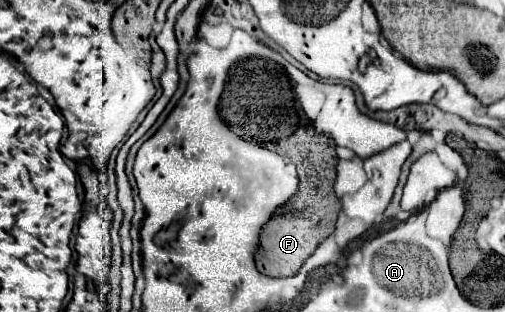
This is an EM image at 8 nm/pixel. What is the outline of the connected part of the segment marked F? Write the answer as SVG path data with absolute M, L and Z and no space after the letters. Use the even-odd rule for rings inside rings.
M309 131L309 135L303 135L303 139L299 139L299 135L293 133L281 141L267 141L267 143L279 145L271 149L297 163L299 189L293 195L293 199L287 201L279 209L279 213L271 215L271 219L261 229L261 235L259 235L261 247L257 247L255 251L255 263L263 275L289 277L289 275L295 275L305 263L305 259L317 249L317 245L335 231L337 215L341 211L341 201L333 191L337 153L335 153L335 143L331 145L329 137L317 135L315 131Z

